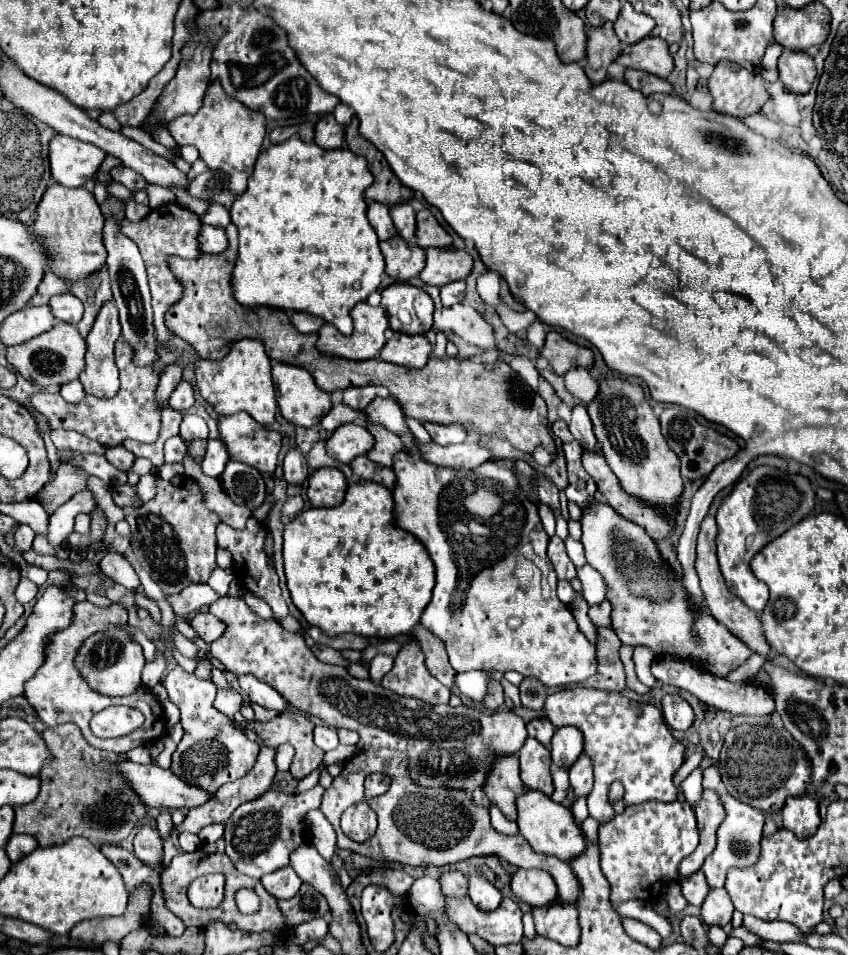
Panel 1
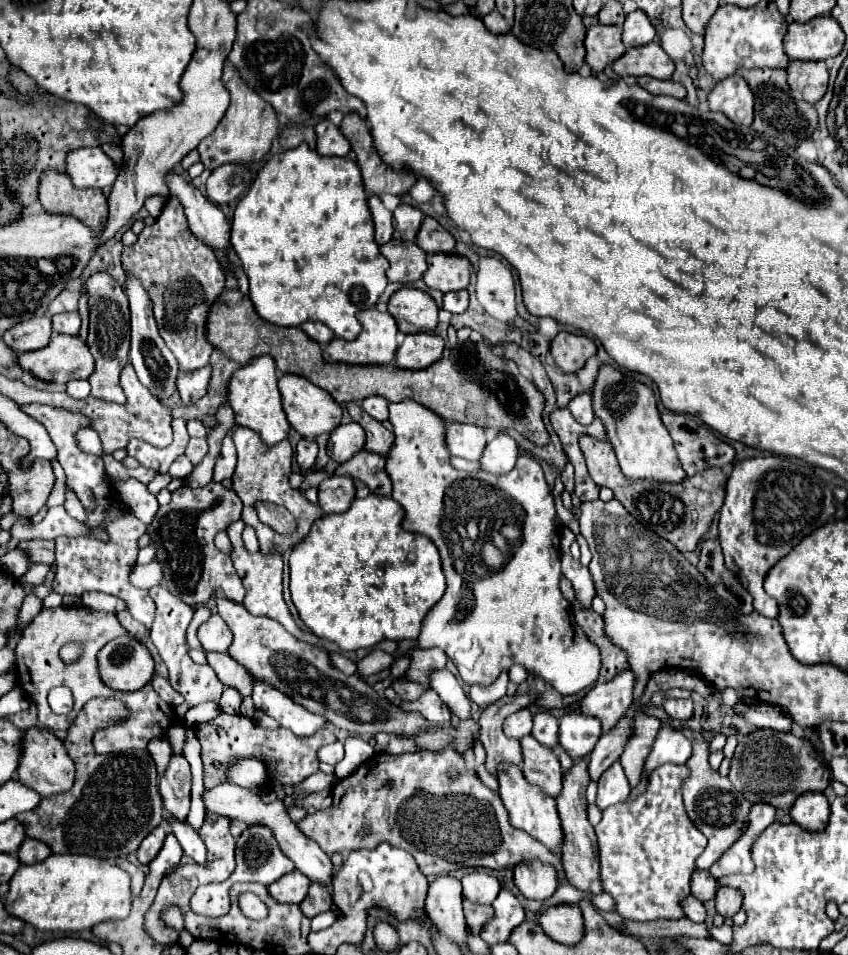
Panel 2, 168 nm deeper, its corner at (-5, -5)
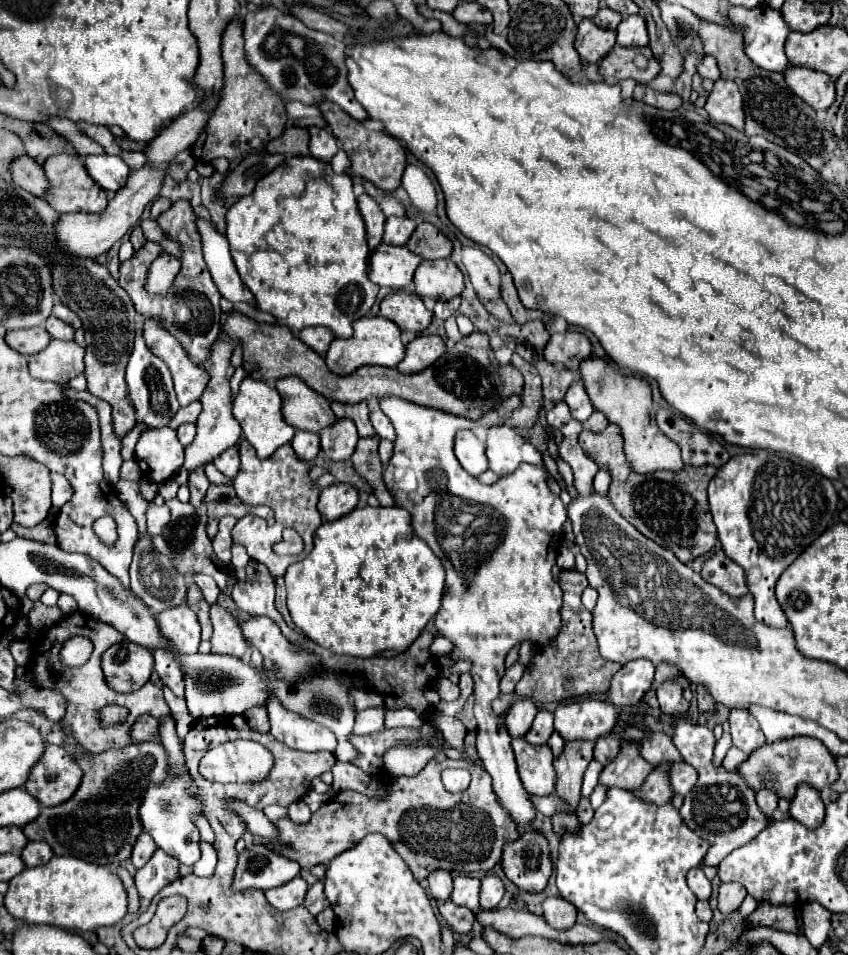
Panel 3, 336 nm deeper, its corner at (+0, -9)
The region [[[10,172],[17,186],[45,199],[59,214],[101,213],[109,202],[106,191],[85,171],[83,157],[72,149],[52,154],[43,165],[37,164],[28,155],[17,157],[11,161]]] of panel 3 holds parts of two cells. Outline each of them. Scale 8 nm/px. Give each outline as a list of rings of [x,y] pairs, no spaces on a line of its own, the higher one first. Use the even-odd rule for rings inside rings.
[[[72,149],[52,154],[43,162],[45,176],[48,177],[51,189],[45,196],[46,202],[59,214],[65,213],[101,213],[108,205],[106,191],[89,177],[85,171],[83,157]]]
[[[24,155],[11,161],[10,172],[14,183],[32,195],[45,199],[49,194],[51,184],[45,176],[43,165],[37,164],[30,156]]]

